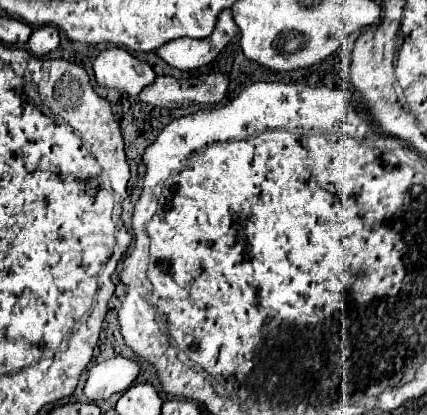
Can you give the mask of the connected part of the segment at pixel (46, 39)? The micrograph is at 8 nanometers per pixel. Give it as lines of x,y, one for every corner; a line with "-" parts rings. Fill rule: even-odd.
39,26
31,32
29,40
27,40
29,50
35,56
45,56
49,52
53,52
59,46
59,32
55,26

